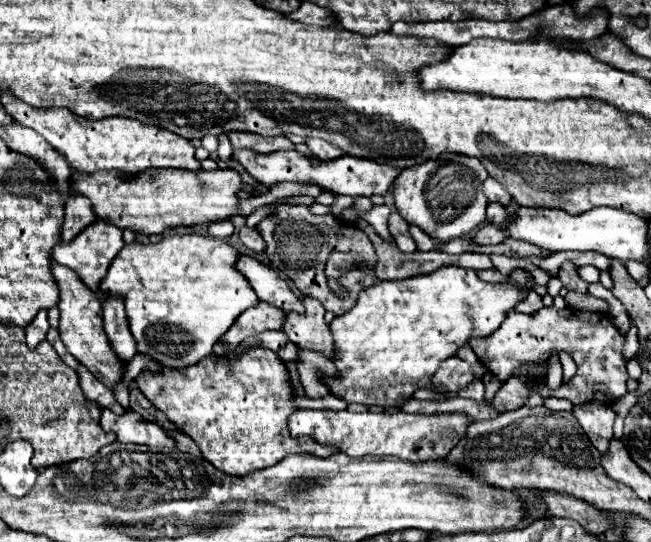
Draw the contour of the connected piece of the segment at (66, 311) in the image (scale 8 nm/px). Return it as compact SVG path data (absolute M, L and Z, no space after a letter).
M51 258L51 272L53 278L59 286L59 334L61 340L67 348L69 354L73 354L91 374L95 374L103 384L107 384L109 388L113 388L121 376L123 376L123 362L115 356L115 352L109 346L109 340L103 332L103 322L101 322L101 302L95 296L93 290L89 290L77 276L77 272L73 272L71 268L55 262Z

